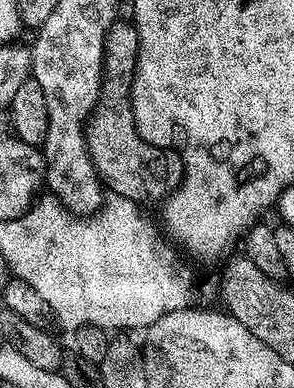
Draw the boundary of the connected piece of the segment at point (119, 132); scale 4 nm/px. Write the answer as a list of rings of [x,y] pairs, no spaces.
[[[129,21],[111,25],[105,38],[105,61],[97,104],[85,120],[85,144],[102,184],[112,194],[127,197],[138,205],[164,200],[177,190],[185,175],[176,150],[156,147],[139,137],[133,116],[133,74],[137,68],[139,37]]]

